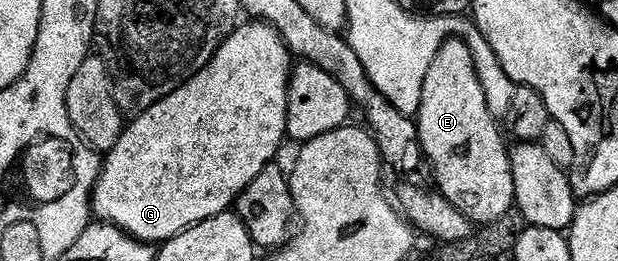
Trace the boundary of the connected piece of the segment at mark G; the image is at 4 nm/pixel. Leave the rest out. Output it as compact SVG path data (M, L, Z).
M253 21L250 24L249 31L234 30L232 36L225 40L213 60L209 62L208 68L202 71L198 78L189 79L185 82L184 87L177 90L177 94L169 96L164 103L155 104L152 111L146 111L143 117L136 120L137 127L130 126L127 133L122 134L121 142L115 145L115 149L111 149L104 156L101 175L93 187L91 204L92 214L98 220L115 224L116 227L120 227L122 231L126 231L127 234L143 243L154 245L166 243L168 239L182 235L188 227L194 227L197 223L202 223L219 213L230 210L243 193L243 189L247 189L247 185L251 185L251 181L255 181L255 177L259 177L259 173L263 173L263 169L268 163L274 162L278 158L277 150L280 149L281 142L286 142L287 139L291 56L288 47L281 40L281 34L273 30L268 23Z

